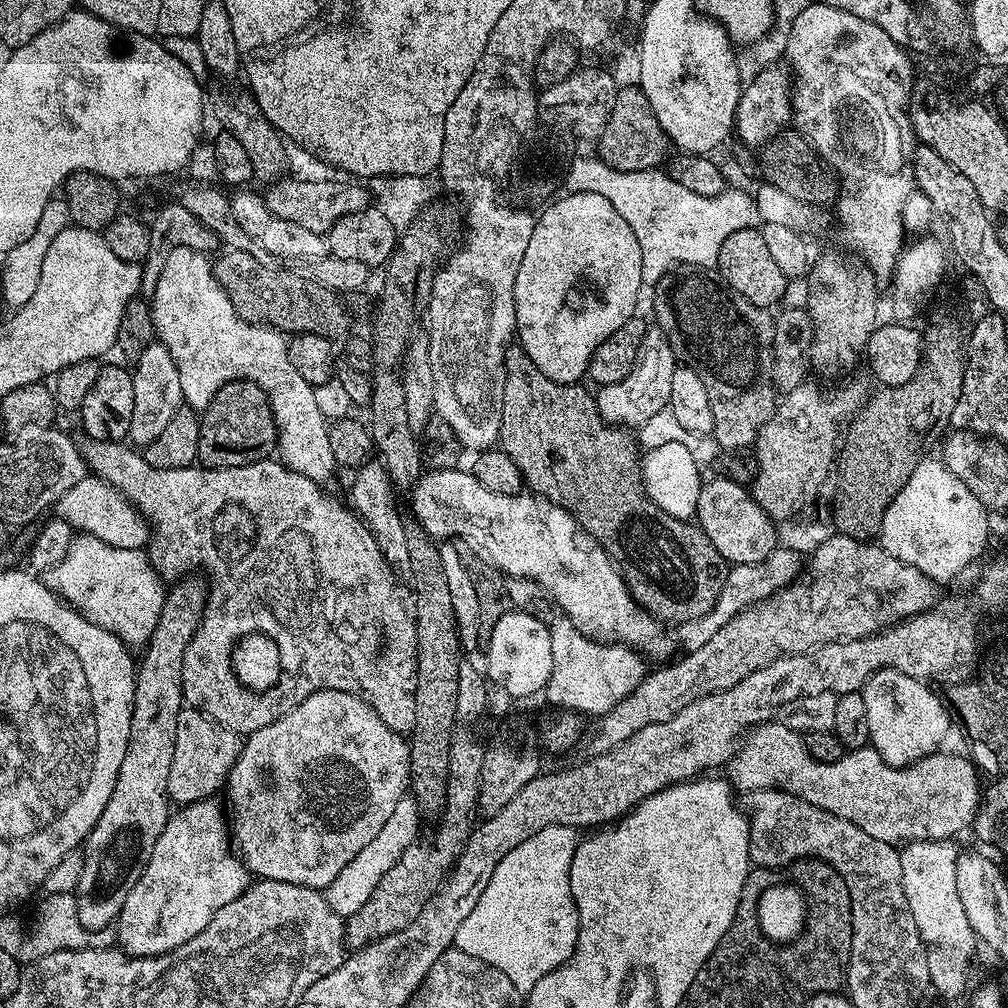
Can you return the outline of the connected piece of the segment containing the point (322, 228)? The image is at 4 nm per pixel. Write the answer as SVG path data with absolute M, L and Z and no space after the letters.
M286 176L282 180L271 183L265 193L262 194L267 209L277 220L288 221L296 224L317 236L324 236L333 228L338 219L346 214L358 213L362 209L371 207L372 192L360 185L356 180L340 178L344 180L332 180L320 178L318 180L292 179Z

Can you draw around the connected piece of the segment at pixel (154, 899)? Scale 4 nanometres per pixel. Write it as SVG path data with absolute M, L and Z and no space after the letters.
M209 798L183 805L169 815L168 825L162 834L158 834L158 842L154 842L154 854L150 854L150 862L146 862L142 878L138 878L134 890L126 894L126 902L115 925L120 935L119 947L129 956L161 956L190 942L194 934L202 934L202 930L206 930L210 918L214 918L214 914L218 914L226 902L234 902L234 898L248 888L250 873L235 851L228 852L230 824L225 809L223 812L216 802Z

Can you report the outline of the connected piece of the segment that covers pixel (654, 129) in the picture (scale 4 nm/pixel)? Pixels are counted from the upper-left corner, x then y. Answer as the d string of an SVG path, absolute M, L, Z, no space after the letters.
M632 86L632 88L621 87L617 91L616 98L612 101L612 113L608 115L608 121L603 132L599 133L599 140L599 159L603 160L605 164L610 165L614 170L622 170L623 172L650 172L659 169L663 165L660 163L664 159L666 159L665 161L669 159L669 138L662 130L658 118L654 118L654 106L650 106L650 98L646 98L646 94L638 86Z

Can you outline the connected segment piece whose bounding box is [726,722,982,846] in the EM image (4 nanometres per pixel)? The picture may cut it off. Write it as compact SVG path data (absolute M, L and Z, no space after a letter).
M765 722L756 725L743 737L726 765L726 776L733 789L740 791L741 788L751 794L761 790L789 792L830 814L838 814L838 818L846 818L846 822L854 822L858 830L866 830L866 834L870 834L870 838L878 838L878 842L903 846L913 840L948 840L955 832L962 831L967 824L969 827L975 821L982 799L981 773L967 755L955 756L944 751L937 750L906 768L895 768L893 764L887 764L871 746L865 746L845 751L841 760L827 764L810 758L801 733L778 722Z

